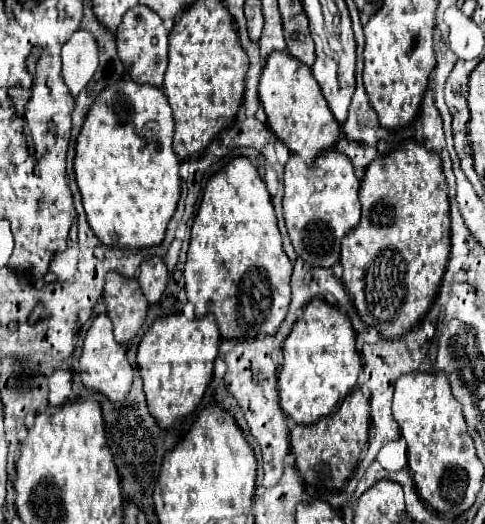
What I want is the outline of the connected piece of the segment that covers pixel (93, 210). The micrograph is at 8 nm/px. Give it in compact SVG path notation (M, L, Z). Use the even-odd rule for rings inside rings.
M130 77L114 81L92 105L76 143L76 183L94 235L114 249L144 249L162 243L168 221L180 199L180 159L172 149L174 119L160 87L134 83Z

